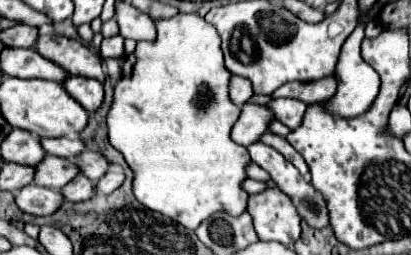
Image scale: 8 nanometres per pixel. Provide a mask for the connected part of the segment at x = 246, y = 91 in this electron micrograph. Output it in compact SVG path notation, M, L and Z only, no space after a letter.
M233 76L231 86L229 86L229 96L231 96L233 104L243 106L253 96L253 88L251 88L249 80L241 78L241 76Z

